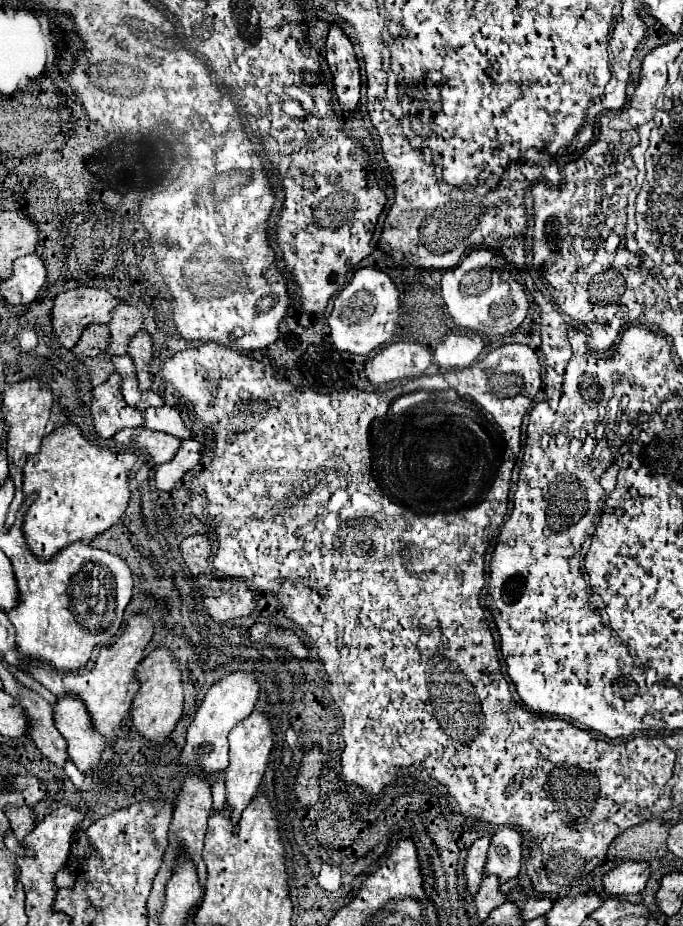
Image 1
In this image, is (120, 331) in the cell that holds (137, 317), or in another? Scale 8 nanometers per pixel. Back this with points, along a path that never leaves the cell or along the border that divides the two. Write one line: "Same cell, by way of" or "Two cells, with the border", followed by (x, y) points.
Same cell, by way of (130, 326)

